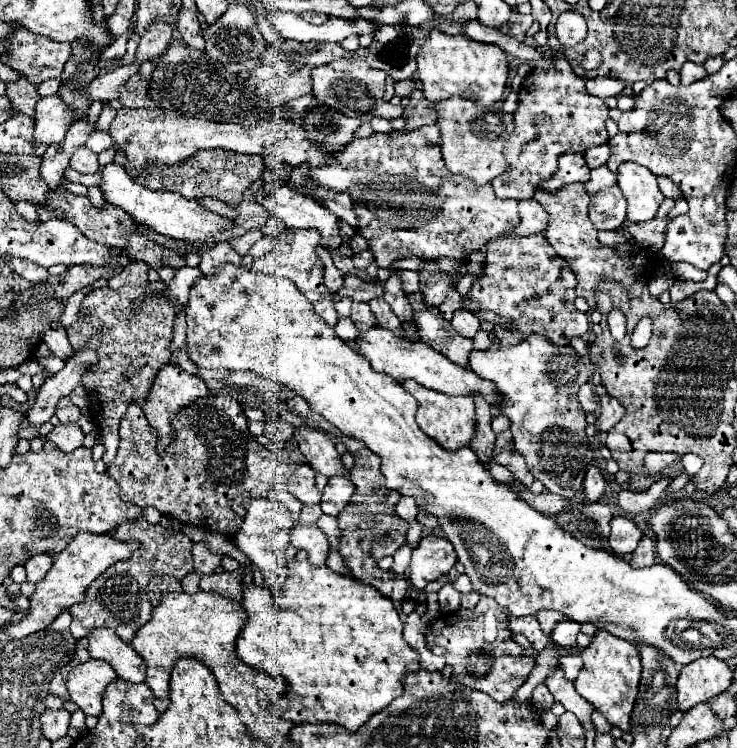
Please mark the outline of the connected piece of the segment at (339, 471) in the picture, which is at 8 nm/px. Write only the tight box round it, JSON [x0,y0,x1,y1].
[293,426,345,478]

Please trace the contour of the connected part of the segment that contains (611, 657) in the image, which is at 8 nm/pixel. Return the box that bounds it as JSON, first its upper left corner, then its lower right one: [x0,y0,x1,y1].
[569,630,641,732]

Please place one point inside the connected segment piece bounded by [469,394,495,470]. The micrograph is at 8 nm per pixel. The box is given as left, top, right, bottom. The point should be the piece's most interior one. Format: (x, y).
(482, 444)

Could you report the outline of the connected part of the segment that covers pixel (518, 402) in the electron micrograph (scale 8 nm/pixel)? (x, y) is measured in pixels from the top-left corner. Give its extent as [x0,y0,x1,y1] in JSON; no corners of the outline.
[469,334,595,498]

